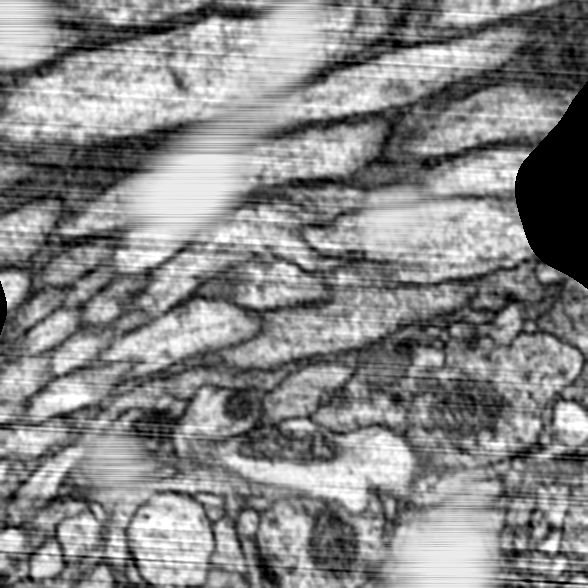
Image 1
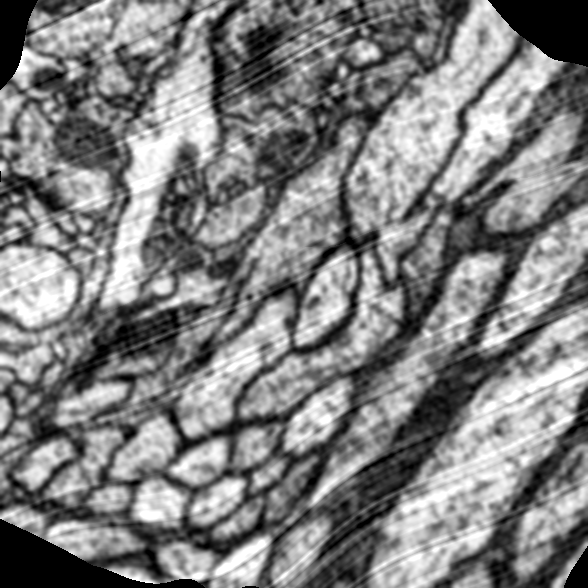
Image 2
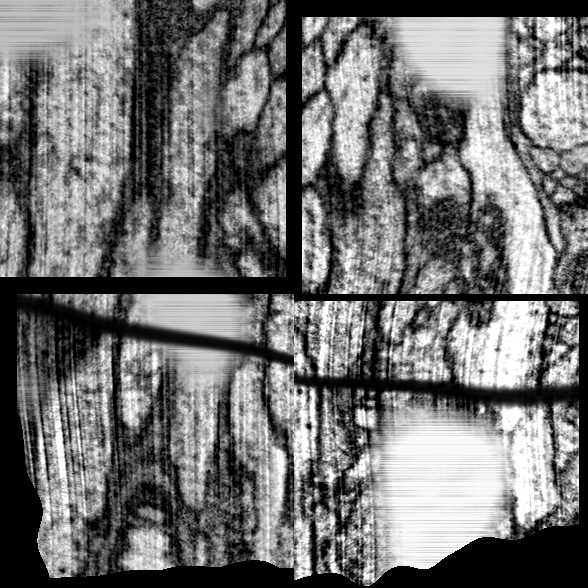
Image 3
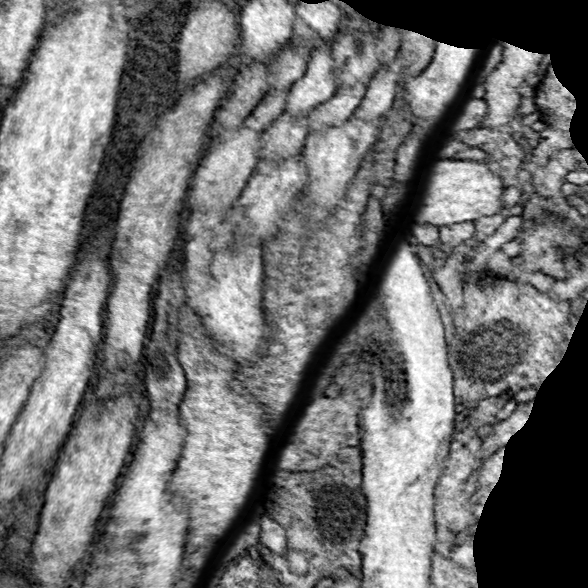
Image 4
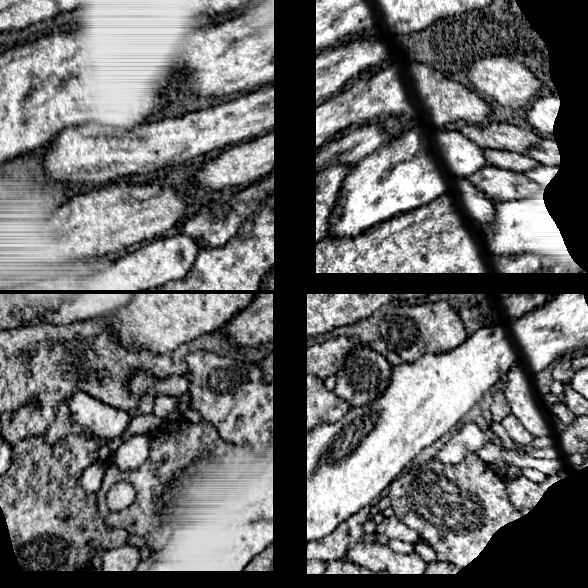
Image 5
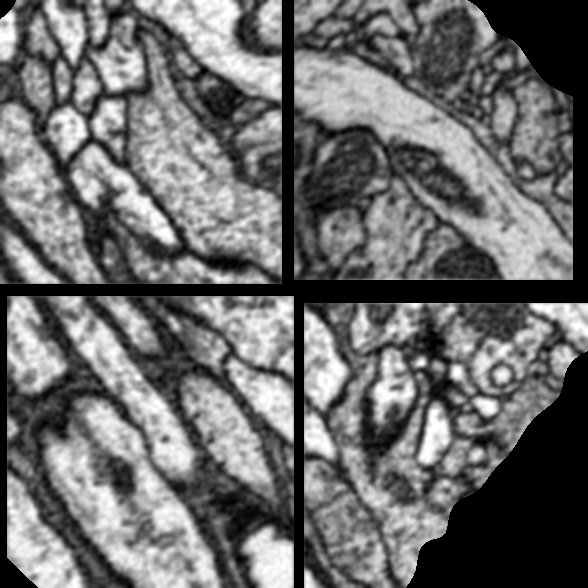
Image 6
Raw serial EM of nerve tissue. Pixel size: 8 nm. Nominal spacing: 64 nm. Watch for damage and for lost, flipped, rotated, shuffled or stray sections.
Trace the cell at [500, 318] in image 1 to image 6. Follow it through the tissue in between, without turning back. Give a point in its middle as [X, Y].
[438, 437]

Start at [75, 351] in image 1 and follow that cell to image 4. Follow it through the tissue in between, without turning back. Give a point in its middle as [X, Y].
[338, 111]

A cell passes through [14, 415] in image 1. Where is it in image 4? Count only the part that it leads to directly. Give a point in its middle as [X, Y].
[388, 41]

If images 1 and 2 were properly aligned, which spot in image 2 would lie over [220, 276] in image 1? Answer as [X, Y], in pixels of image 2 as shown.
[319, 331]

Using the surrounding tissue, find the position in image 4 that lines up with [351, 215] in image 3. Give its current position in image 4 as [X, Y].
[296, 294]

